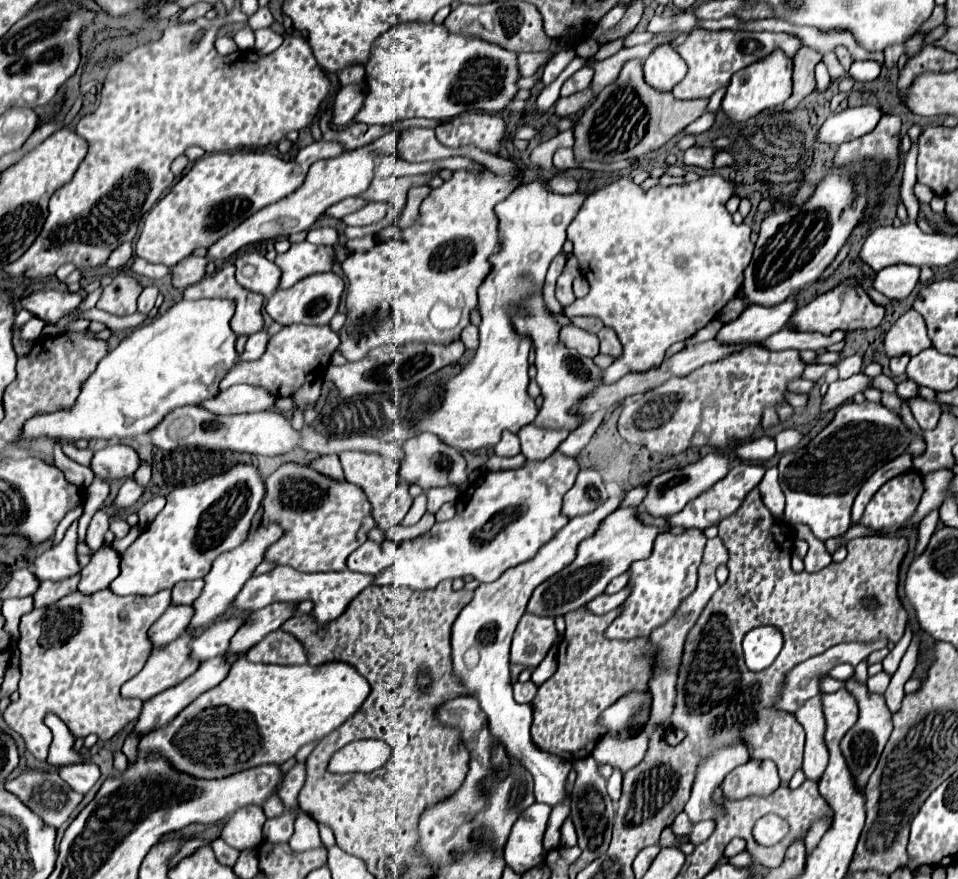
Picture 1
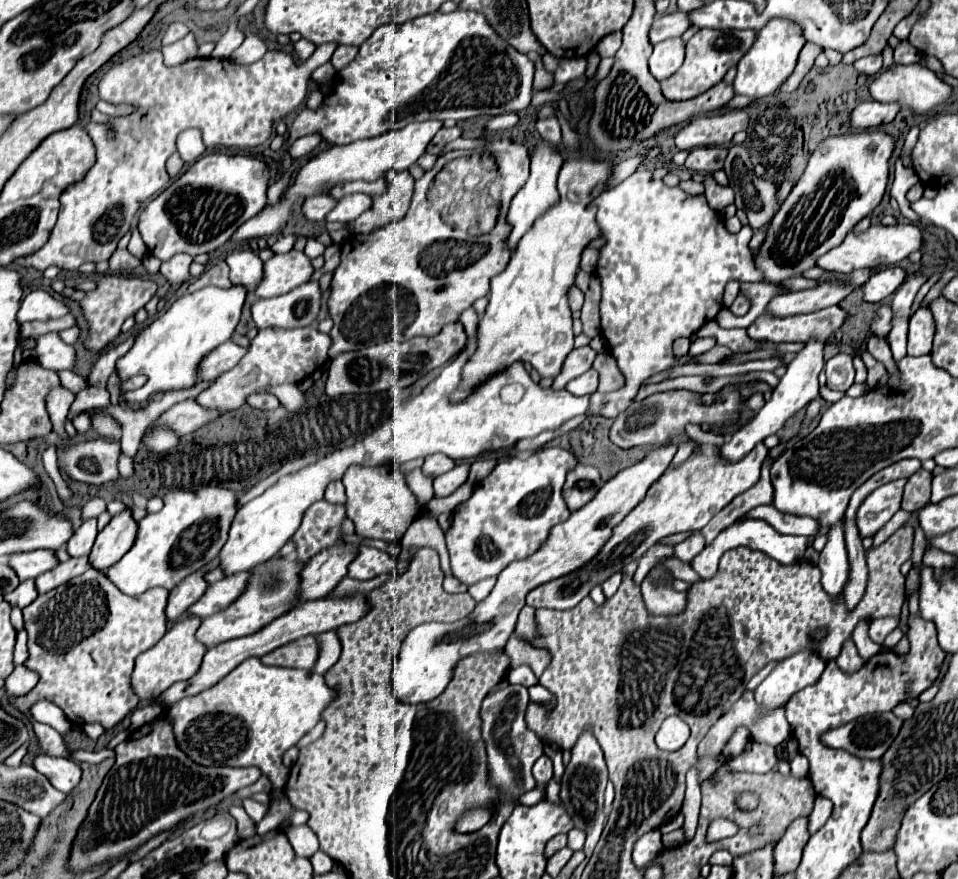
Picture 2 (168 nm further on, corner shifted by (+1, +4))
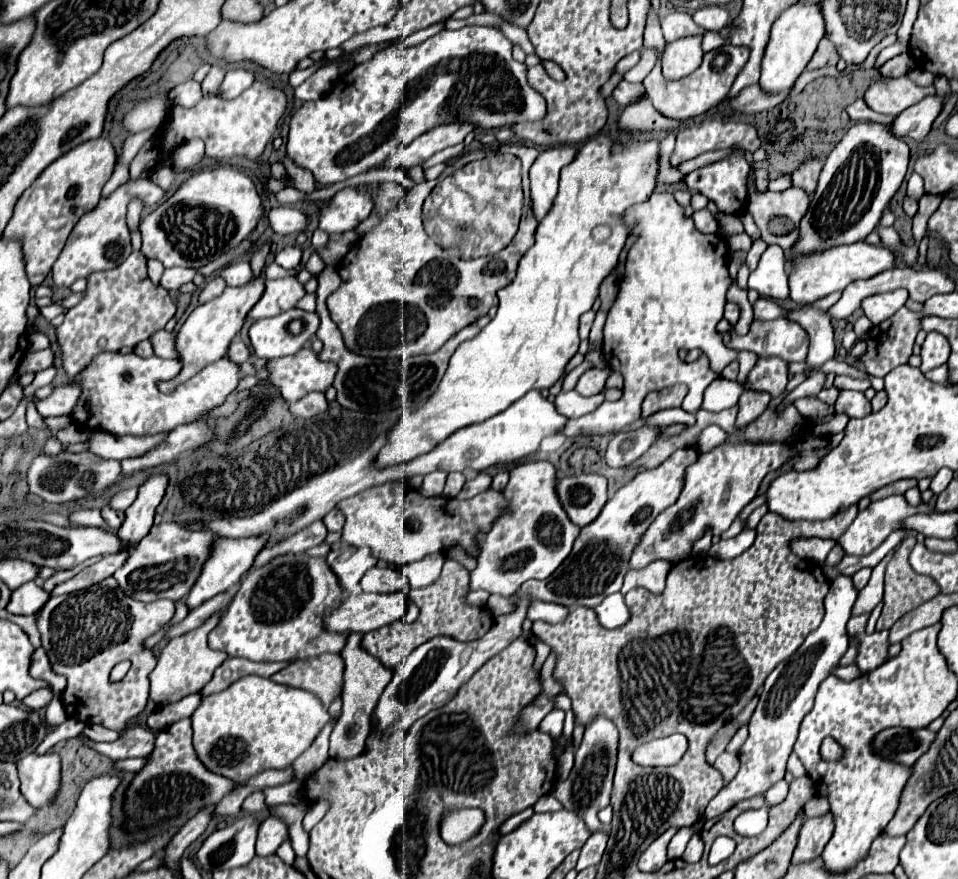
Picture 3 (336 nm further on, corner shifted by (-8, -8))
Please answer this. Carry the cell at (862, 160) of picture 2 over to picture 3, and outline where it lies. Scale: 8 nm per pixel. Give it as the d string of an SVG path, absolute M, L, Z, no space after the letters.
M857 122L851 126L841 142L831 150L819 176L815 194L807 214L799 224L799 238L787 252L787 270L799 256L823 252L837 244L853 244L865 240L879 224L891 198L897 194L909 164L909 146L901 138L893 138L889 126L877 122Z

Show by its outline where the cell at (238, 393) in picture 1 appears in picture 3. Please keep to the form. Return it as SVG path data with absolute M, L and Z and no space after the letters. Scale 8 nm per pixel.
M97 432L89 438L91 442L89 450L105 460L137 458L137 456L143 456L145 452L155 450L167 436L169 432L161 432L153 436L115 436L115 434Z

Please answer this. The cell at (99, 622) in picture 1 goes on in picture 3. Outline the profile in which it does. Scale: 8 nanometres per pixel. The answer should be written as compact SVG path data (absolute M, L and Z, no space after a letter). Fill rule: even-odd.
M113 576L101 580L99 584L93 584L87 590L51 598L37 614L37 628L41 632L41 642L49 656L53 672L63 674L67 678L67 686L61 694L67 716L73 720L79 720L87 726L99 724L109 730L123 732L127 728L129 720L145 710L147 700L149 700L147 674L155 668L157 656L155 656L153 648L145 648L145 640L149 636L153 636L157 630L161 630L173 618L173 614L175 614L173 600L155 600L149 604L137 602L121 592L121 588ZM123 660L131 662L131 670L119 682L111 682L109 674L111 674L113 666Z

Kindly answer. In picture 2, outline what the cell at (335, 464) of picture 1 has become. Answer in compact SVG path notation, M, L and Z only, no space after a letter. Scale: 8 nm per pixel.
M338 480L338 482L332 482L332 484L326 488L324 500L326 500L326 502L332 502L332 504L344 504L344 502L346 502L344 486L342 486L340 480Z

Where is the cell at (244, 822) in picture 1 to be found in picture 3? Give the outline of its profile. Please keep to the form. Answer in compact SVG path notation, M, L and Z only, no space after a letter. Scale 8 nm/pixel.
M269 816L259 824L259 838L257 838L257 854L269 856L275 854L279 844L287 838L287 826L281 818Z

